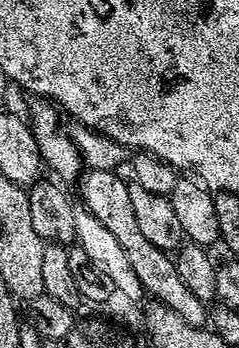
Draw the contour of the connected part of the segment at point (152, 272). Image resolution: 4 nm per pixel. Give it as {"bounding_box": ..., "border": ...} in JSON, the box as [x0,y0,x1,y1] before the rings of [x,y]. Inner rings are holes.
{"bounding_box":[78,169,209,327],"border":[[[88,169],[78,183],[79,194],[83,197],[82,205],[93,216],[97,216],[97,220],[101,220],[101,224],[105,224],[105,228],[109,228],[109,232],[113,232],[113,237],[121,243],[121,249],[125,256],[129,256],[129,264],[133,264],[133,272],[137,272],[137,280],[141,280],[143,290],[151,293],[150,297],[154,301],[177,312],[181,320],[191,326],[202,327],[209,318],[208,307],[201,300],[197,300],[197,296],[193,296],[189,288],[185,288],[181,276],[177,276],[174,257],[168,251],[157,248],[157,244],[151,244],[148,237],[141,233],[129,196],[128,179],[123,179],[121,174],[114,170]]]}

